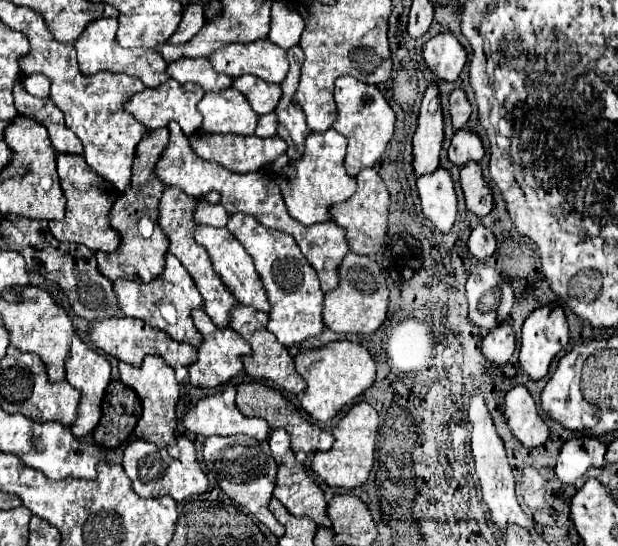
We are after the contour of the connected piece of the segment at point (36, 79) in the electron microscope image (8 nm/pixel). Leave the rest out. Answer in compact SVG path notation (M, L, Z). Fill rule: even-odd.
M42 73L26 75L24 89L34 97L48 97L50 95L50 81Z

